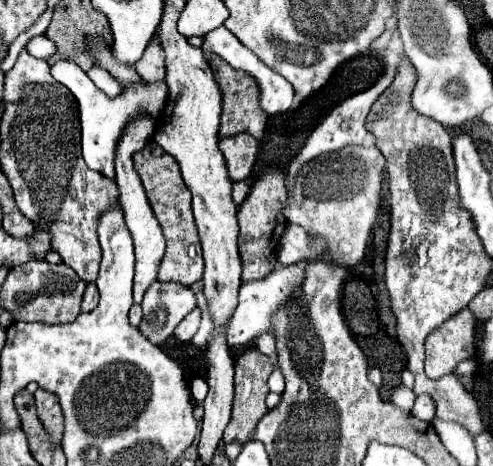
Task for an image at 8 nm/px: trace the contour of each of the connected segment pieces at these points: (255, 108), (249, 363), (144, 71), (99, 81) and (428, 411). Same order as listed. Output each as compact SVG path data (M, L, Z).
M210 53L208 55L208 63L214 71L214 77L220 85L220 91L222 91L222 123L220 123L220 137L224 135L236 135L236 133L250 133L254 135L258 141L264 137L264 129L266 129L266 121L268 121L268 115L262 111L260 107L260 91L258 91L258 83L256 79L250 75L250 73L244 73L240 69L234 69L234 67L228 67L228 63Z
M250 349L246 351L234 365L234 405L232 405L232 419L224 431L224 443L232 443L232 441L238 441L238 443L244 443L248 441L248 437L254 435L254 429L258 425L258 419L264 417L268 413L268 407L266 407L266 395L268 395L268 375L272 373L272 367L274 363L264 355L260 353L258 349Z
M154 35L154 39L148 43L142 59L134 65L138 75L144 81L156 81L156 79L164 79L164 49L160 47L158 35Z
M93 66L88 72L87 75L92 79L95 85L104 91L106 95L110 98L114 98L120 94L122 91L122 87L117 82L115 78L113 78L106 70Z
M416 397L412 415L420 420L431 422L434 419L434 403L430 397Z

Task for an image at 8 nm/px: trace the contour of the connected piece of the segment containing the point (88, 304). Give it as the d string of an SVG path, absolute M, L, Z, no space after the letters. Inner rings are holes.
M88 283L82 299L82 311L92 311L98 305L98 289L94 283Z

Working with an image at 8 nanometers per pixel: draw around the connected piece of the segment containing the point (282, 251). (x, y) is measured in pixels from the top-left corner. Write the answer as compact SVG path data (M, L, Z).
M288 225L282 239L280 239L280 247L278 247L278 263L280 265L292 265L298 259L312 259L318 257L318 249L310 247L308 235L302 227L296 225Z

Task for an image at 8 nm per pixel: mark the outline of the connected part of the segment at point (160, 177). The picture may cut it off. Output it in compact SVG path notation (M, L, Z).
M150 141L146 143L144 149L136 151L134 157L134 169L142 179L148 203L164 231L166 237L166 253L160 263L158 279L160 281L176 281L180 285L192 285L202 279L202 247L198 241L198 229L194 223L192 215L192 201L190 201L190 191L180 175L180 167L176 159L166 153L158 143Z

